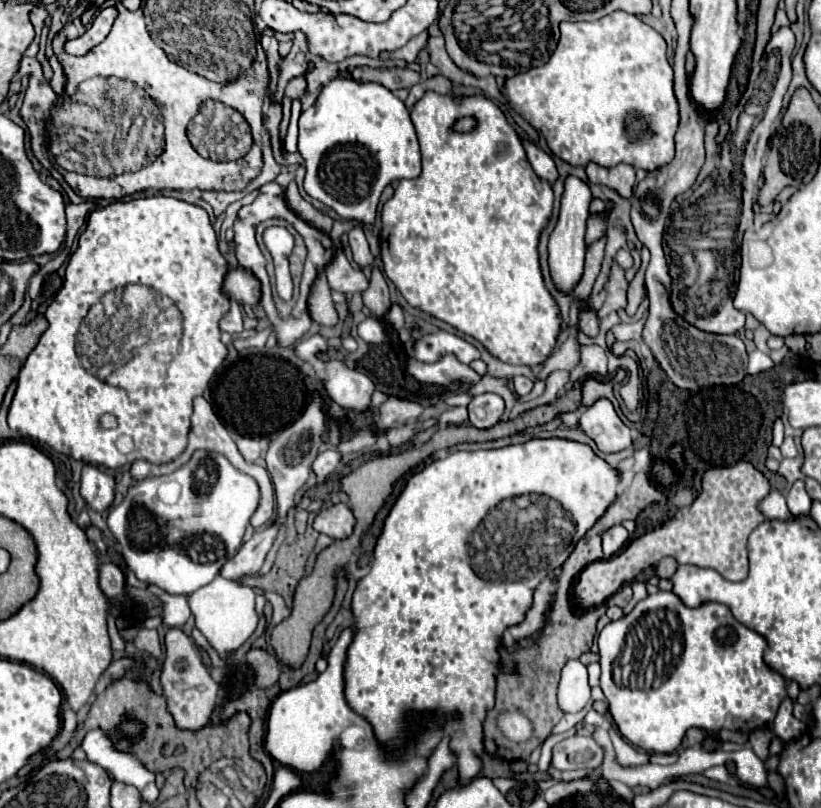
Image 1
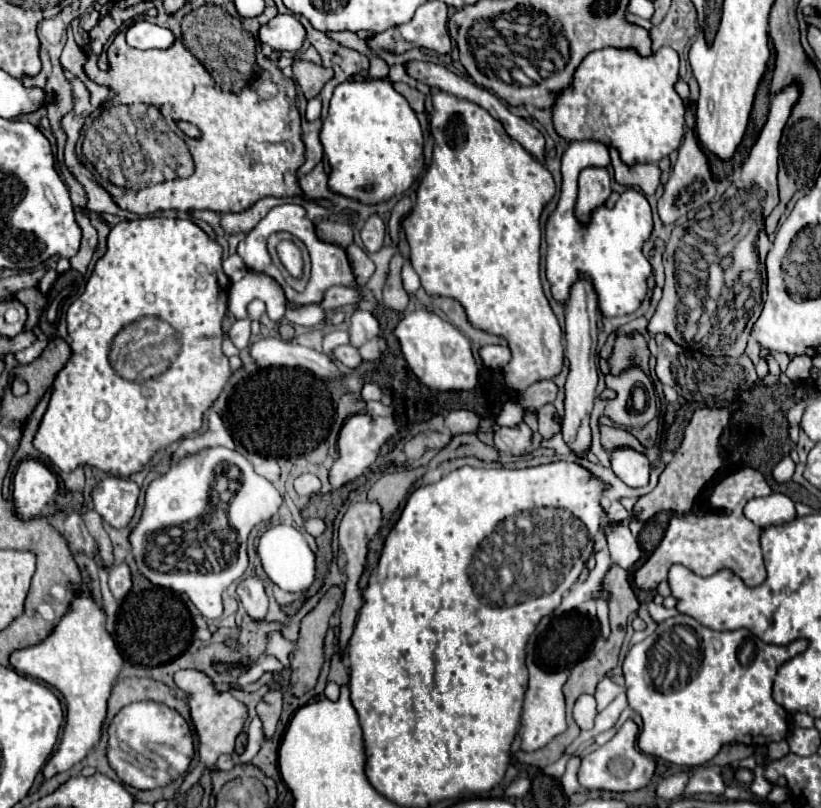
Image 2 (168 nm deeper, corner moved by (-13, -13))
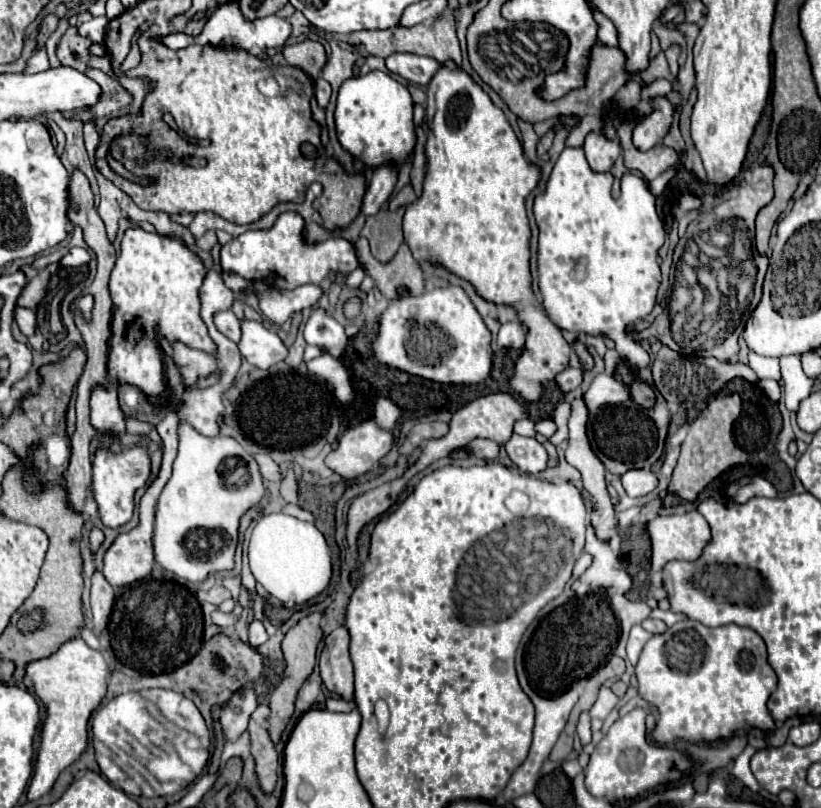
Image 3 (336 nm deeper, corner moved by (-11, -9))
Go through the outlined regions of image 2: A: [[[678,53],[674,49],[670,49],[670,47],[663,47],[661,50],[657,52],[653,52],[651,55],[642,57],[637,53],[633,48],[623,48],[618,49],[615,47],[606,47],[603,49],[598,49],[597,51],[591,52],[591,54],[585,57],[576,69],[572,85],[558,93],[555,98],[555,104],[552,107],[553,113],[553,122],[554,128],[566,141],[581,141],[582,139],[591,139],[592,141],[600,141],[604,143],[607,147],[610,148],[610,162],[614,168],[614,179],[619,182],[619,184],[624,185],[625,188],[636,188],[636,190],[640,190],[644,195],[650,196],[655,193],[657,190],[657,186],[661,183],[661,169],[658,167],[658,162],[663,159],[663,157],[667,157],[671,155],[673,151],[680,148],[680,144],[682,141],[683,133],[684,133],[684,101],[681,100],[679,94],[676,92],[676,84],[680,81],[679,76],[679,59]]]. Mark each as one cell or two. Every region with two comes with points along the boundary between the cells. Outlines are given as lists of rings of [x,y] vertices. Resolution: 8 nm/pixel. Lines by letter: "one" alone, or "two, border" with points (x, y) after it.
A: two, border (610, 148), (613, 146), (618, 151), (619, 157), (628, 165), (637, 162), (657, 164)

